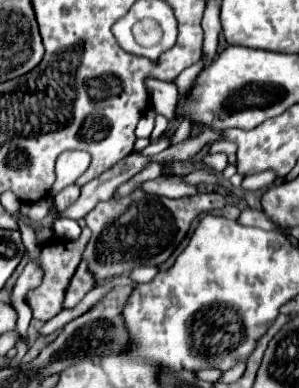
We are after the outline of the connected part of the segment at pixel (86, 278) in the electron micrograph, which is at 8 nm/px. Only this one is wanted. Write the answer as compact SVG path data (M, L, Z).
M84 260L78 266L76 274L72 276L72 284L68 286L68 294L66 294L66 300L64 300L64 308L74 308L94 286L96 286L96 278L88 270L88 262Z

